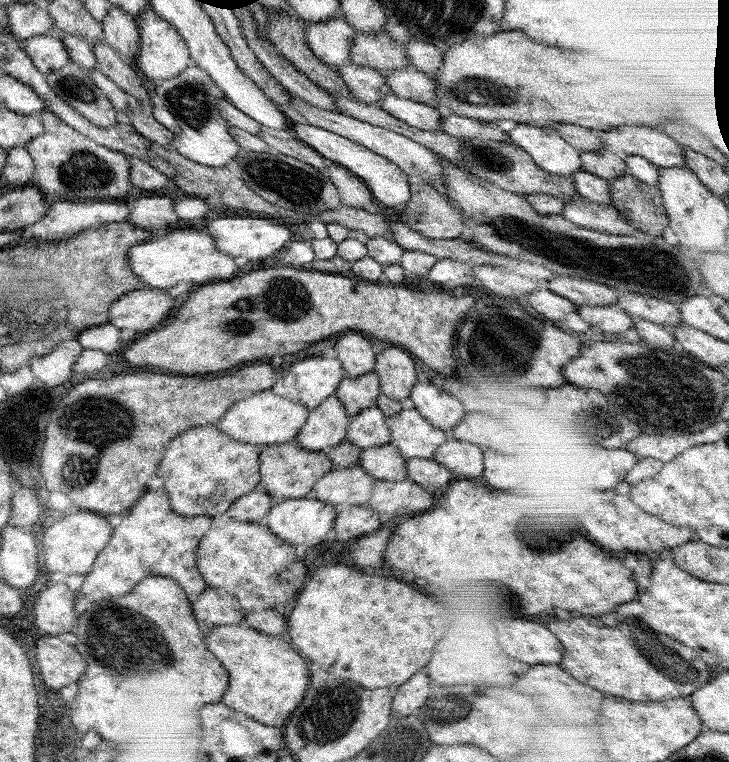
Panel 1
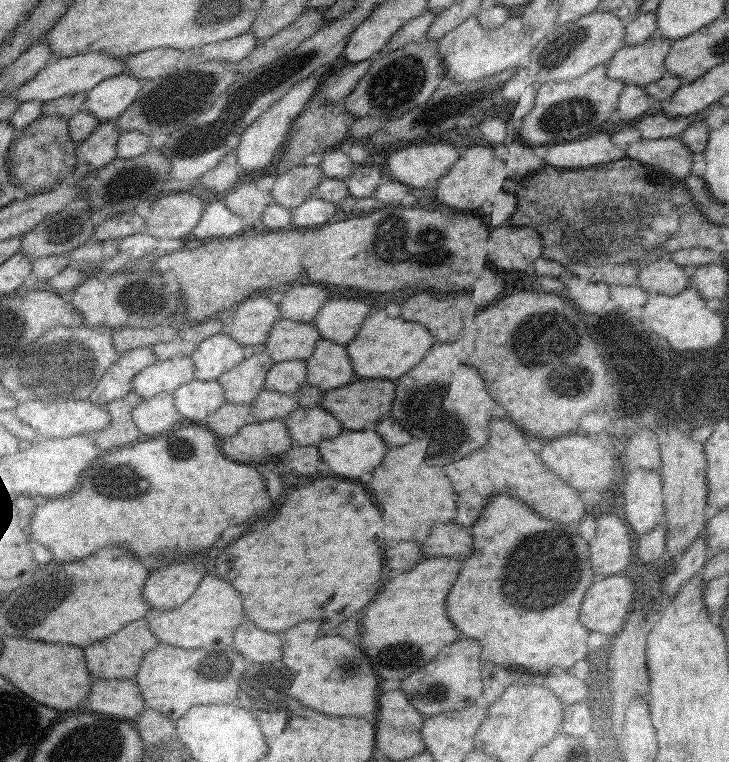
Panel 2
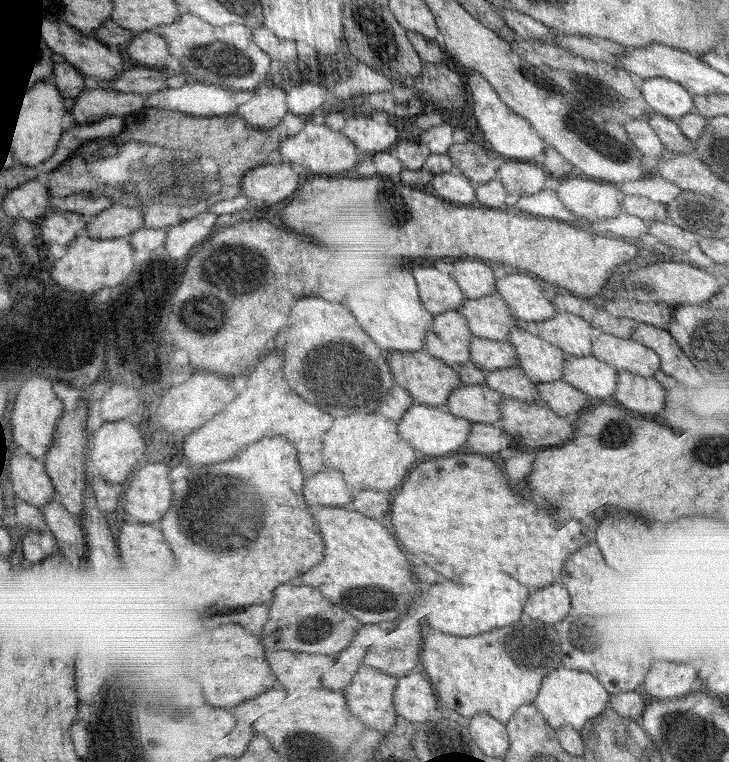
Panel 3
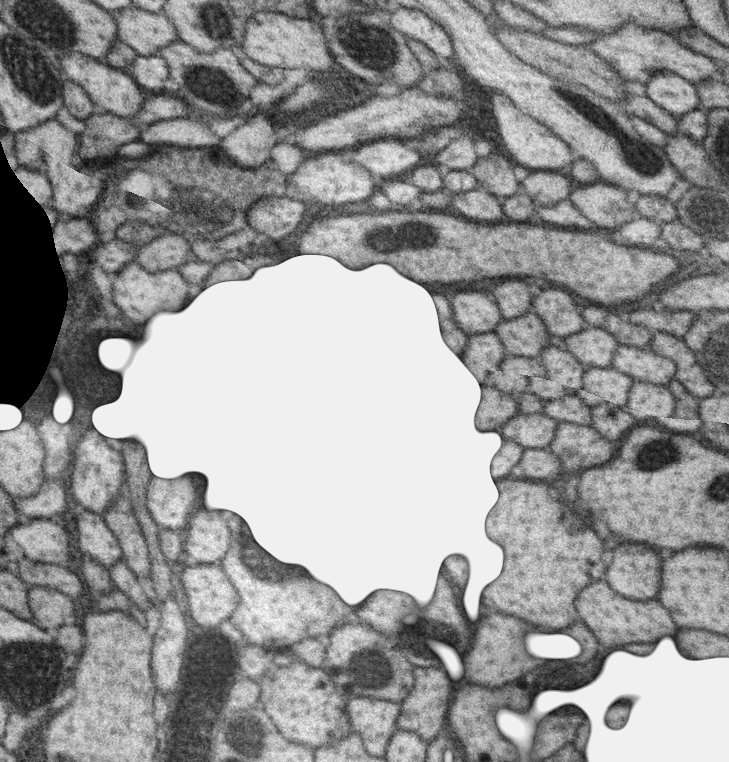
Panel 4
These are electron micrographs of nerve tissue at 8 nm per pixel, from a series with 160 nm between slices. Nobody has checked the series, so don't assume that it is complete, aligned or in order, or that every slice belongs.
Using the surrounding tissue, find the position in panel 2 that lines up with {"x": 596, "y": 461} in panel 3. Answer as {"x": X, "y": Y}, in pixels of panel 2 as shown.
{"x": 191, "y": 474}

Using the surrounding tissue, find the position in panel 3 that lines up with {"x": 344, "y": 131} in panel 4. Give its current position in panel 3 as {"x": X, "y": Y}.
{"x": 343, "y": 103}

